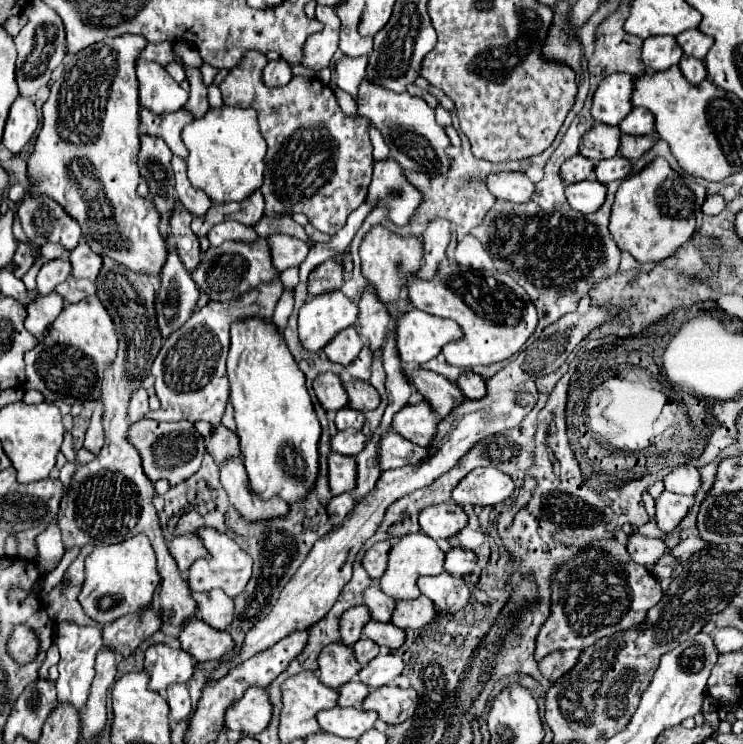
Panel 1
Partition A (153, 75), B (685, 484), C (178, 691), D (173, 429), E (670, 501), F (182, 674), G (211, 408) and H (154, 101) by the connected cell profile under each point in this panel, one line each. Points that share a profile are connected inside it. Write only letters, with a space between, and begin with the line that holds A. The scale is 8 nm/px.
A H
B
C
D
E
F
G

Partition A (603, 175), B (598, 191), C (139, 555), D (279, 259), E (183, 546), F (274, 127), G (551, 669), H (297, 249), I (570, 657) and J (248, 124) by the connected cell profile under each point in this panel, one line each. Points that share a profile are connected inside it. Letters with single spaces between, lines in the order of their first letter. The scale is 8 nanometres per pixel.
A
B
C
D H
E
F
G I
J

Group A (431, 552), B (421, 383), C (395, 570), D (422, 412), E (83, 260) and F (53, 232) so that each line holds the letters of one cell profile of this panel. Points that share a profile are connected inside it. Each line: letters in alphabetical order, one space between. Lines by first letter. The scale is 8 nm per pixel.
A C
B
D
E
F

